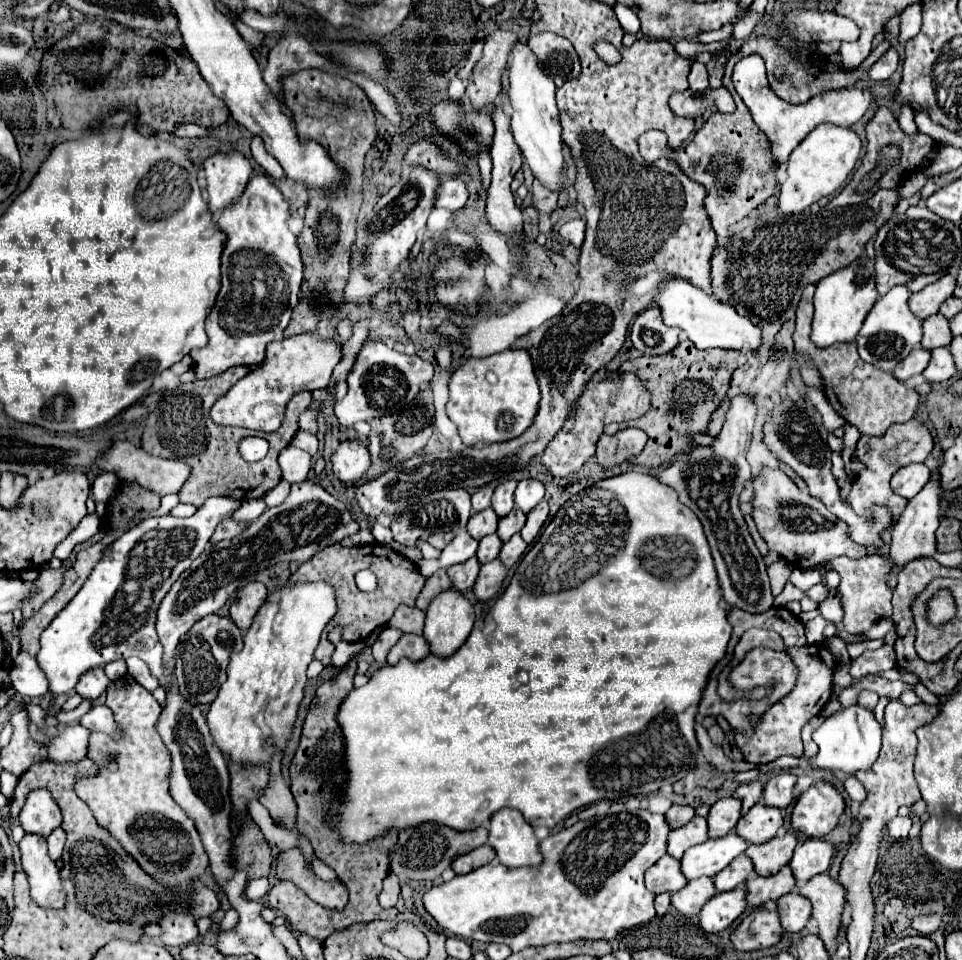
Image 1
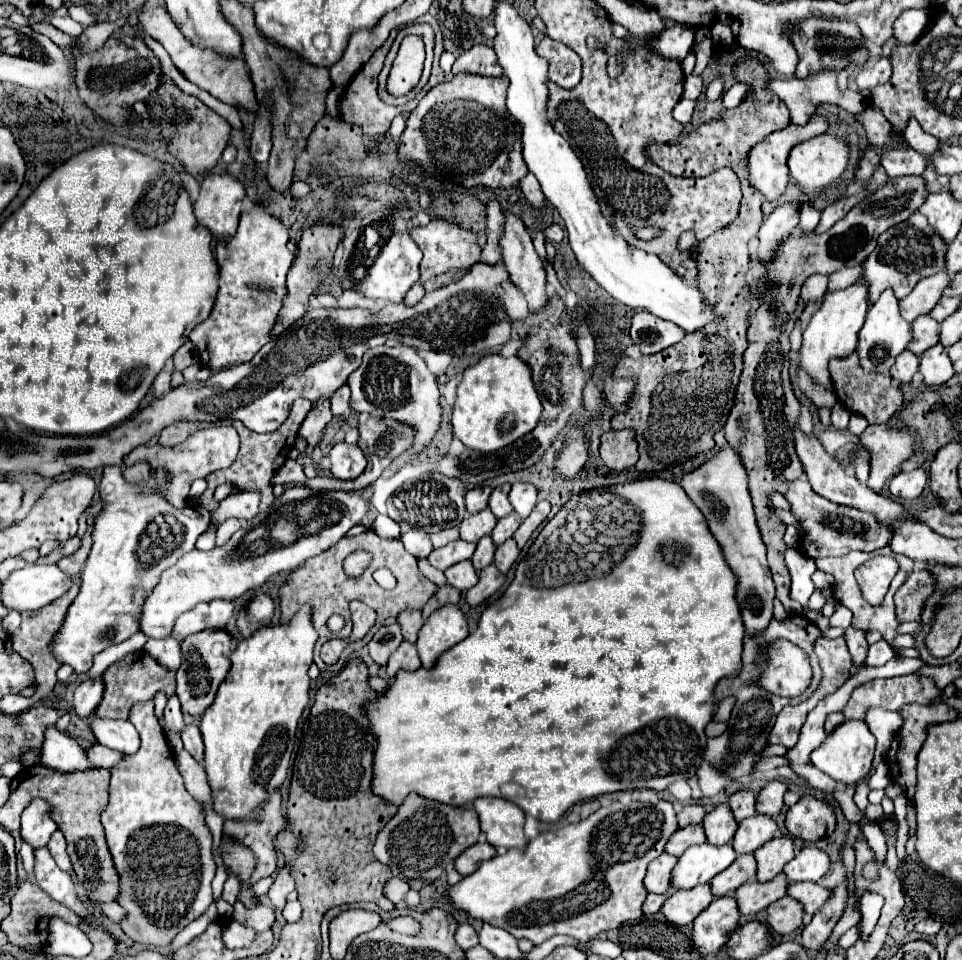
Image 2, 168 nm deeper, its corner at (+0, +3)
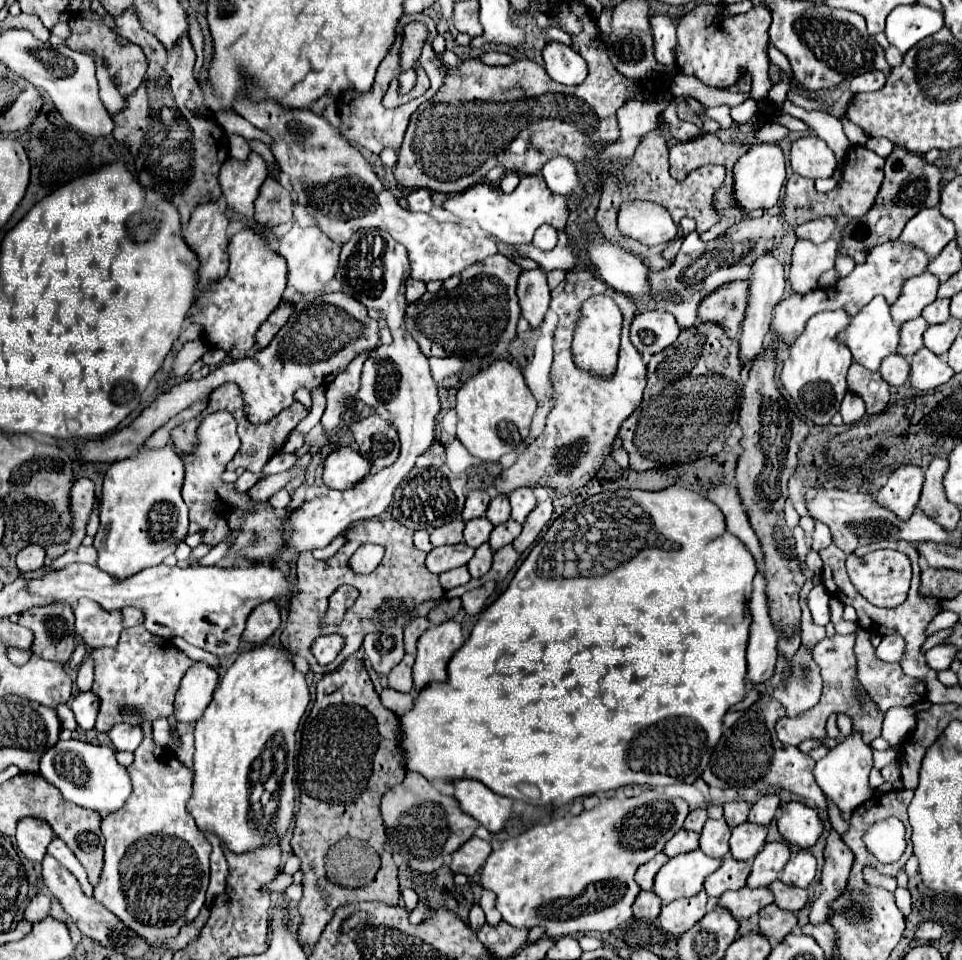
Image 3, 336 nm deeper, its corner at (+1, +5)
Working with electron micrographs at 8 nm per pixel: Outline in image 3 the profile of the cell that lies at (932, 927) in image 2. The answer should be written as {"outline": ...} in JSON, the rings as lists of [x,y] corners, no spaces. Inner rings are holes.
{"outline":[[[925,921],[925,923],[919,925],[919,929],[917,929],[915,935],[917,935],[919,939],[933,941],[933,939],[939,939],[941,933],[943,933],[943,929],[941,929],[941,925],[939,925],[937,921]]]}

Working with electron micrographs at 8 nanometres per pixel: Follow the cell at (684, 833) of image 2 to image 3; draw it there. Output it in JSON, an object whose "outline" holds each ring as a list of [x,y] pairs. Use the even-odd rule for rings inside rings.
{"outline":[[[681,829],[681,831],[677,831],[675,835],[673,835],[673,839],[665,845],[665,855],[669,855],[669,857],[675,857],[675,855],[679,855],[679,853],[687,853],[687,851],[693,851],[693,849],[697,849],[699,847],[699,835],[695,833],[695,831],[685,831],[685,829]]]}

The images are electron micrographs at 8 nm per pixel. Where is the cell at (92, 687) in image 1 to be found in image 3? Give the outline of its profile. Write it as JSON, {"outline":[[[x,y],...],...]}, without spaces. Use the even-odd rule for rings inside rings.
{"outline":[[[93,691],[79,693],[79,695],[73,699],[71,709],[73,709],[75,719],[77,719],[77,723],[79,723],[81,729],[93,729],[95,717],[97,717],[97,713],[99,713],[99,697],[97,697]]]}

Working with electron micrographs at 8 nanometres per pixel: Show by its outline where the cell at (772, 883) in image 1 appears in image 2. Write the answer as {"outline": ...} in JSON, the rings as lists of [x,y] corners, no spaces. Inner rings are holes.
{"outline":[[[780,873],[768,883],[748,881],[742,887],[736,889],[734,897],[738,901],[738,909],[742,915],[756,915],[758,911],[764,911],[770,903],[782,899],[786,895],[786,875]]]}

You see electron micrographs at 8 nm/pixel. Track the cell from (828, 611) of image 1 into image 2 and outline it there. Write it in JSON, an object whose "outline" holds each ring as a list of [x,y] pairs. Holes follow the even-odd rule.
{"outline":[[[850,626],[844,631],[844,638],[853,664],[863,665],[869,648],[865,633]]]}

